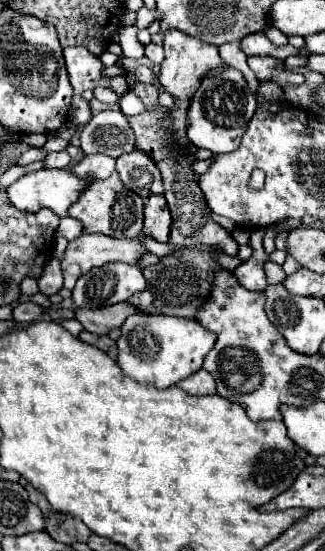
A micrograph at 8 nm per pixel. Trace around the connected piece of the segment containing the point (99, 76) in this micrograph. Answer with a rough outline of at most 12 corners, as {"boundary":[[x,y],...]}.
{"boundary":[[65,48],[75,94],[105,86],[121,98],[123,76],[105,76],[103,62],[87,48]]}

